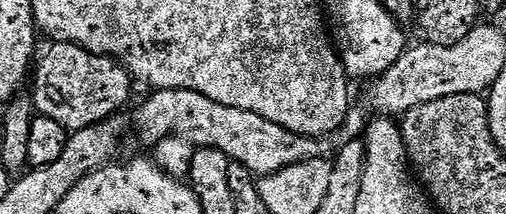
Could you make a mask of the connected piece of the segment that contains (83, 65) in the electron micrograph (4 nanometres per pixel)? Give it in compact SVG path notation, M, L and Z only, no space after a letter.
M53 42L50 47L45 55L44 53L40 55L35 66L35 73L31 78L33 108L40 117L55 120L72 132L93 126L97 122L104 122L106 118L122 113L120 110L128 104L129 97L133 94L135 79L120 62L115 61L114 58L106 58L104 54L93 54L90 50L85 50L82 46L76 46L70 42Z

